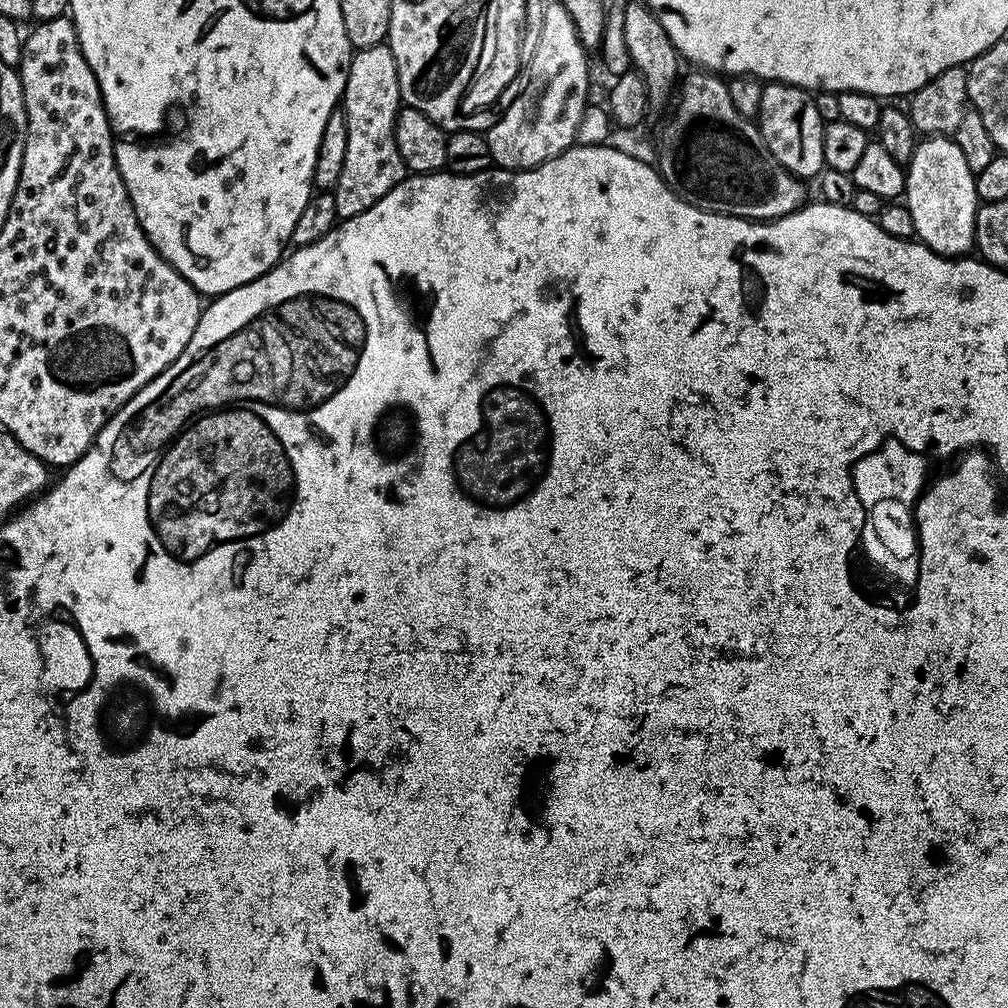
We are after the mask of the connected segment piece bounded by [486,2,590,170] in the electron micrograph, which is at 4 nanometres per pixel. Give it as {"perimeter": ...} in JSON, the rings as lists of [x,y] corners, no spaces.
{"perimeter":[[[559,2],[545,3],[540,32],[533,44],[536,45],[533,48],[531,45],[526,60],[524,89],[520,93],[517,91],[511,97],[512,101],[507,101],[504,113],[486,133],[492,163],[497,168],[536,168],[573,147],[577,143],[576,131],[580,120],[590,104],[589,53],[580,45],[578,30],[574,30],[566,6]]]}

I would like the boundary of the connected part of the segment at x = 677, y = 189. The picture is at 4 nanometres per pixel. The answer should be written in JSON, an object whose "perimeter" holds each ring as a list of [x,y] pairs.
{"perimeter":[[[692,70],[685,80],[683,77],[679,81],[671,108],[668,121],[660,128],[655,163],[664,183],[687,204],[707,212],[726,212],[730,216],[759,221],[777,220],[804,207],[805,181],[787,172],[770,154],[759,127],[749,117],[734,110],[728,85],[719,75],[707,70]]]}

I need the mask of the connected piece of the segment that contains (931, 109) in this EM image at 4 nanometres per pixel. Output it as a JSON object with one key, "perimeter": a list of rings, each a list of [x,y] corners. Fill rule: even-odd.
{"perimeter":[[[967,67],[942,70],[942,74],[938,74],[930,82],[926,82],[926,86],[912,93],[907,101],[906,111],[917,133],[925,137],[941,136],[954,142],[954,146],[958,146],[958,150],[966,154],[966,162],[972,172],[980,172],[989,164],[990,158],[998,155],[998,149],[993,144],[986,126],[982,126],[982,118],[974,102],[970,102]]]}

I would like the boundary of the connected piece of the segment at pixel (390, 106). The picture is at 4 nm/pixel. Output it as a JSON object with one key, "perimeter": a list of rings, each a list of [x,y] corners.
{"perimeter":[[[387,43],[359,49],[348,67],[342,97],[346,118],[346,162],[334,189],[336,214],[340,220],[349,220],[370,210],[374,202],[386,198],[394,186],[403,182],[406,169],[396,141],[396,119],[401,107],[398,66]]]}

